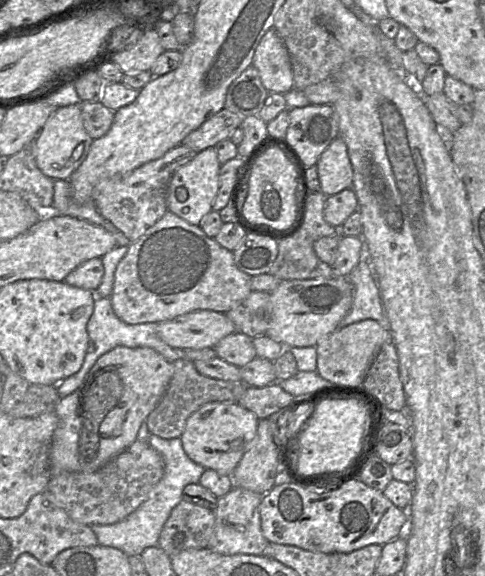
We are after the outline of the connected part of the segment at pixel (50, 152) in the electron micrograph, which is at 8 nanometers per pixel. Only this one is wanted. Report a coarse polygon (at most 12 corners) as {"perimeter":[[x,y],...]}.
{"perimeter":[[80,104],[55,108],[34,139],[36,164],[69,180],[93,139]]}

